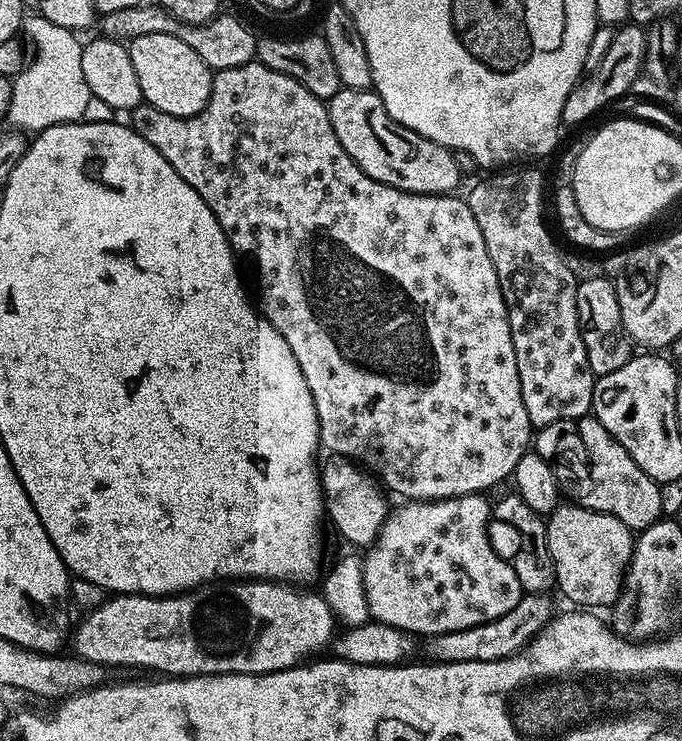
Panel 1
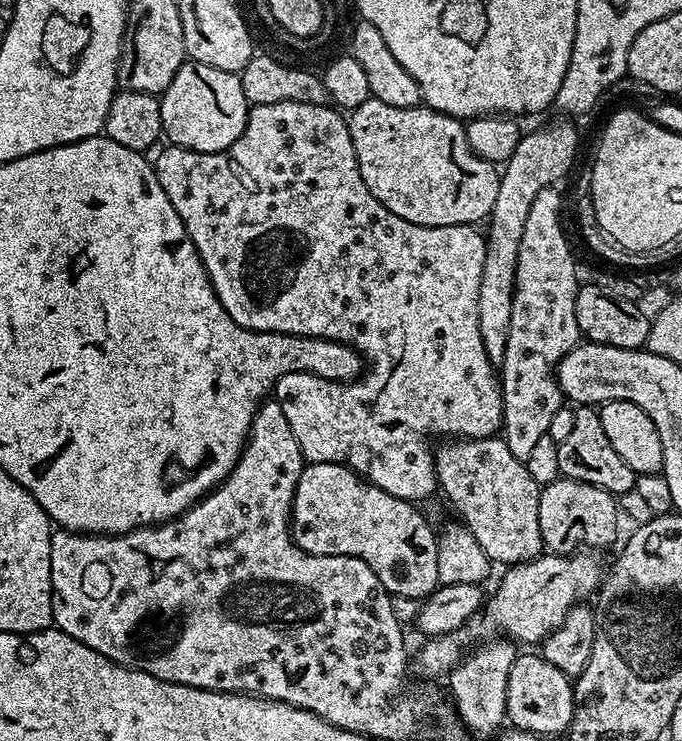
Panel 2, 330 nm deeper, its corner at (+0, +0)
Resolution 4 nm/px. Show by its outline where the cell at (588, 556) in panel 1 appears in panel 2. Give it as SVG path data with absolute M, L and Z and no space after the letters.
M558 478L554 482L543 485L538 502L538 526L542 530L544 547L552 554L576 554L581 550L604 548L616 536L616 514L618 500L615 495L598 486L590 486L586 482Z

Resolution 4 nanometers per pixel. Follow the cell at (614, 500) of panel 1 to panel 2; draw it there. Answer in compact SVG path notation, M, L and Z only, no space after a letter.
M580 406L575 411L576 413L572 416L572 425L569 426L568 433L562 438L559 437L558 440L560 476L569 480L586 482L590 486L598 486L602 490L613 494L633 491L636 486L637 473L632 472L630 466L626 466L626 462L622 462L622 458L618 458L618 450L614 450L614 446L610 446L610 438L606 438L606 430L602 430L599 411L592 406Z

